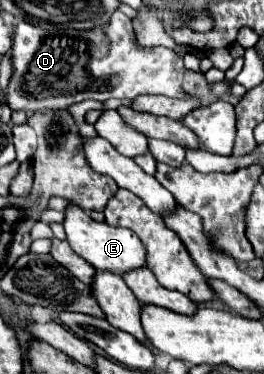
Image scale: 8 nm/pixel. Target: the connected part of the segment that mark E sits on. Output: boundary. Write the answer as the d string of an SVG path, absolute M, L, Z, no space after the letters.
M69 201L65 213L65 235L67 235L67 243L71 245L71 249L83 257L85 261L89 261L93 267L97 269L107 269L113 273L125 273L131 271L135 267L143 267L145 265L145 247L141 243L141 239L137 239L137 235L133 235L133 231L125 229L125 227L111 227L109 223L99 223L95 219L91 219L87 215L87 211L83 211L77 203Z

